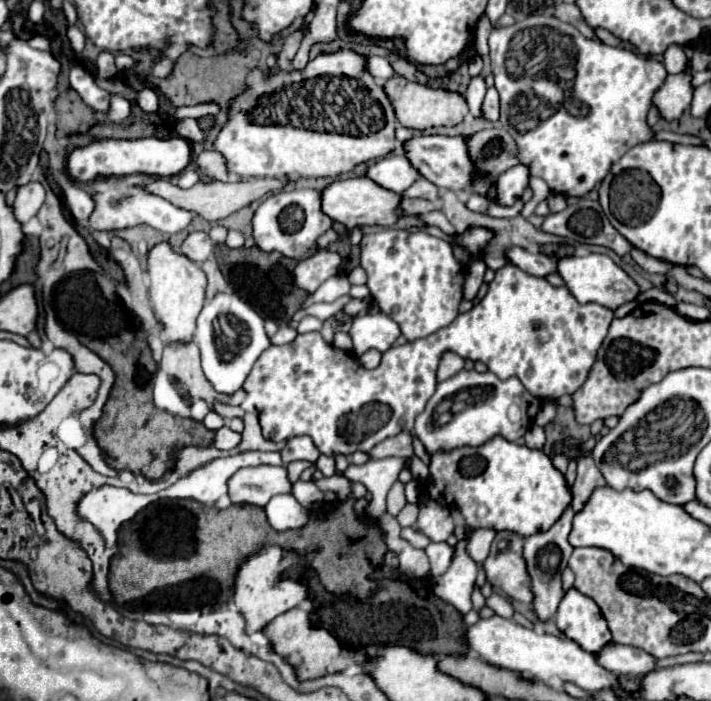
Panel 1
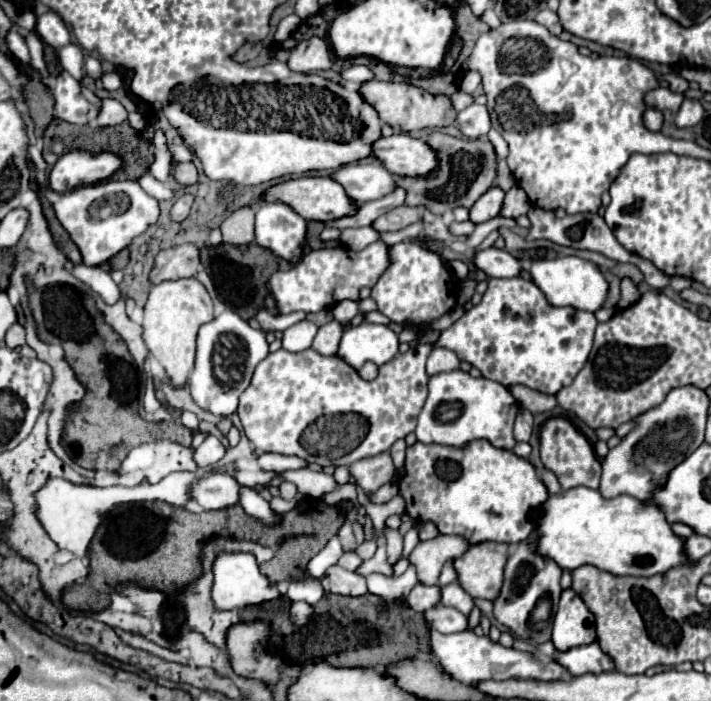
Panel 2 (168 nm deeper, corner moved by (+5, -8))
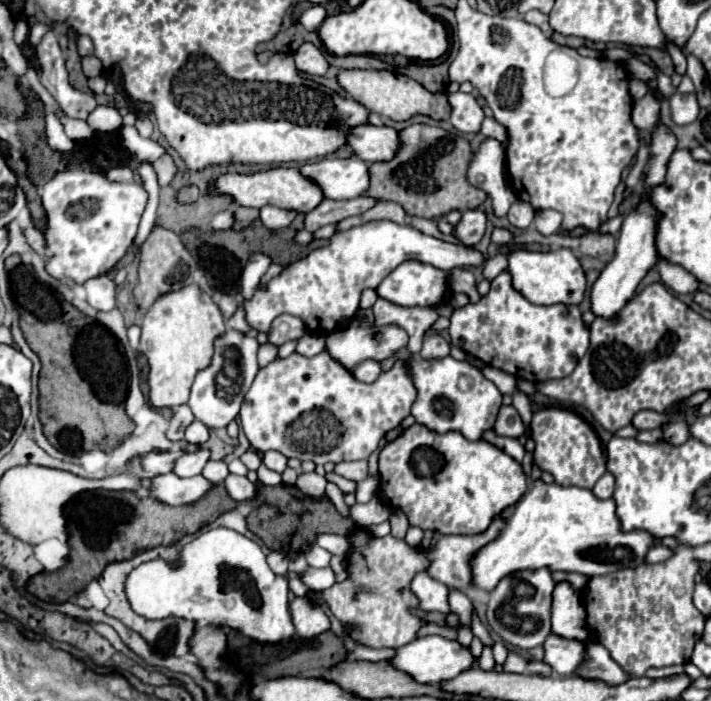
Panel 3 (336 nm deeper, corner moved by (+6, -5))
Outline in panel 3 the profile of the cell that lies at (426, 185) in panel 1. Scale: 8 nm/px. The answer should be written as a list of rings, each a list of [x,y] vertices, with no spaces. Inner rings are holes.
[[[357,196],[353,200],[323,200],[319,206],[315,206],[311,212],[305,214],[305,222],[303,222],[305,230],[315,232],[325,224],[337,224],[347,216],[357,216],[369,210],[375,202],[377,200],[369,196]]]

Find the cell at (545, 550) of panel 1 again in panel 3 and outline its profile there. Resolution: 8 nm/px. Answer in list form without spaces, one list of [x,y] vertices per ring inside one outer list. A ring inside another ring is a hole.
[[[547,568],[537,572],[515,572],[513,576],[505,576],[501,584],[489,594],[487,604],[487,622],[491,630],[507,644],[517,646],[521,650],[531,650],[541,646],[545,638],[551,634],[551,592],[555,582]]]

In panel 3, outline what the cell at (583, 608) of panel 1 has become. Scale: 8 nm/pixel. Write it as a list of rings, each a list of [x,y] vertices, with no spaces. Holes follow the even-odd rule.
[[[559,582],[553,590],[551,632],[563,638],[581,640],[581,642],[587,640],[589,636],[581,592],[577,592],[569,582]]]

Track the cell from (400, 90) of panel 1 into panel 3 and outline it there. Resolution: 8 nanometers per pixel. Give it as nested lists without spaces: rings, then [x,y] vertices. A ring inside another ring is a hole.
[[[341,70],[337,74],[339,86],[359,104],[363,104],[367,110],[377,112],[381,116],[387,116],[391,120],[409,120],[415,114],[425,114],[435,120],[449,120],[451,106],[445,94],[431,94],[427,92],[419,82],[403,76],[393,74],[389,70]]]

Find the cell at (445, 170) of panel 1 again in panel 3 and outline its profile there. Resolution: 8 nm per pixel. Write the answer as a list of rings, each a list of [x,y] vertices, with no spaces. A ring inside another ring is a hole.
[[[359,124],[347,132],[345,144],[351,146],[355,156],[365,162],[389,160],[389,156],[393,156],[393,148],[397,148],[397,130],[389,126]]]

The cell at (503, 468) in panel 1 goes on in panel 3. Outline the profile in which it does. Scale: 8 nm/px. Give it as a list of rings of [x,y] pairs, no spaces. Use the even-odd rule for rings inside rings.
[[[417,422],[379,452],[379,474],[385,502],[401,510],[411,526],[437,534],[485,532],[493,516],[515,504],[527,490],[521,464],[497,446],[467,440],[461,432],[439,434]]]

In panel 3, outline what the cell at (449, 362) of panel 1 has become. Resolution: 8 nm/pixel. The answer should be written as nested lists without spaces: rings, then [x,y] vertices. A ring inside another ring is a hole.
[[[429,334],[425,340],[423,340],[423,350],[419,352],[421,358],[443,358],[443,356],[449,356],[449,342],[439,336],[439,334]]]

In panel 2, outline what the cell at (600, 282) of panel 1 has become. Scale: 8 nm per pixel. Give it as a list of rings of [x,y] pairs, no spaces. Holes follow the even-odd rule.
[[[558,257],[558,259],[538,259],[530,267],[532,281],[544,291],[550,305],[574,307],[582,311],[598,311],[608,297],[608,281],[598,269],[598,265],[584,261],[580,257]]]

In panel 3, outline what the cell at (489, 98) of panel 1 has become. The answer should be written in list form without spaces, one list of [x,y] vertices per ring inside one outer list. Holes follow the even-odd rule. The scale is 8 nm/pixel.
[[[447,92],[449,104],[453,108],[451,112],[451,124],[465,134],[475,134],[481,130],[481,122],[485,118],[483,108],[477,104],[473,94],[463,92]]]

